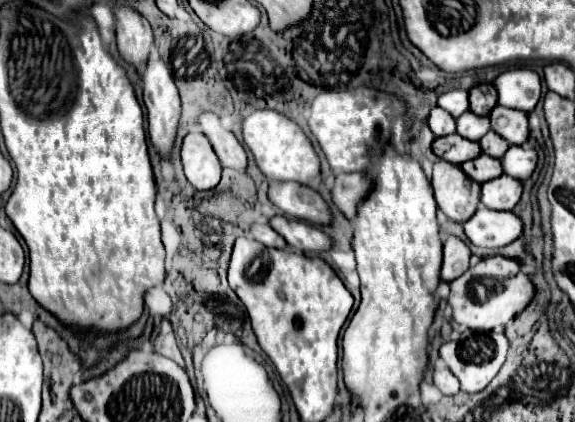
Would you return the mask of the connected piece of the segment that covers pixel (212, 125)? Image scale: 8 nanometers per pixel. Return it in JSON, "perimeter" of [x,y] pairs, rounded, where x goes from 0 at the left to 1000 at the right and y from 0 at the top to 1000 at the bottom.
{"perimeter":[[[353,268],[346,277],[346,301],[367,329],[367,344],[374,348],[374,363],[381,367],[384,391],[426,410],[426,400],[430,400],[430,358],[412,334],[405,310],[391,306],[374,268]]]}

